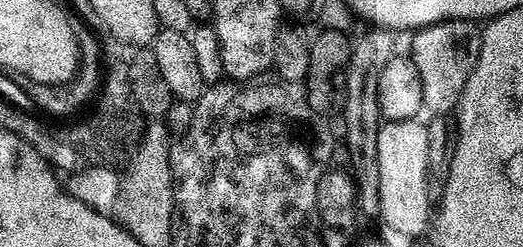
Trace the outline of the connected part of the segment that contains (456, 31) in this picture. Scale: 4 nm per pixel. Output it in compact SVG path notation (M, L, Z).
M442 21L414 30L410 37L409 56L417 67L417 75L421 75L423 109L431 115L447 115L450 109L458 110L465 83L469 83L469 75L477 67L483 42L480 26L474 21Z

